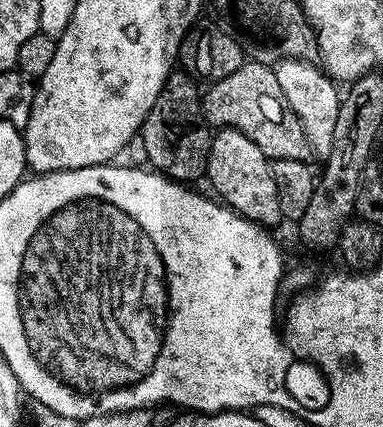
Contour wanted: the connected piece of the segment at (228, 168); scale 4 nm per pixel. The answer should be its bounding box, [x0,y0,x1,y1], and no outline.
[205,129,284,228]

